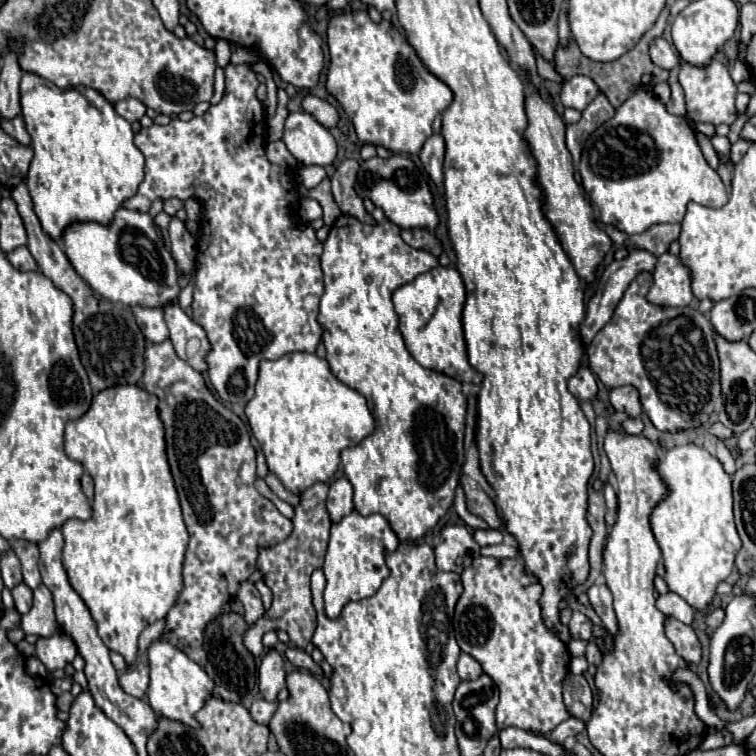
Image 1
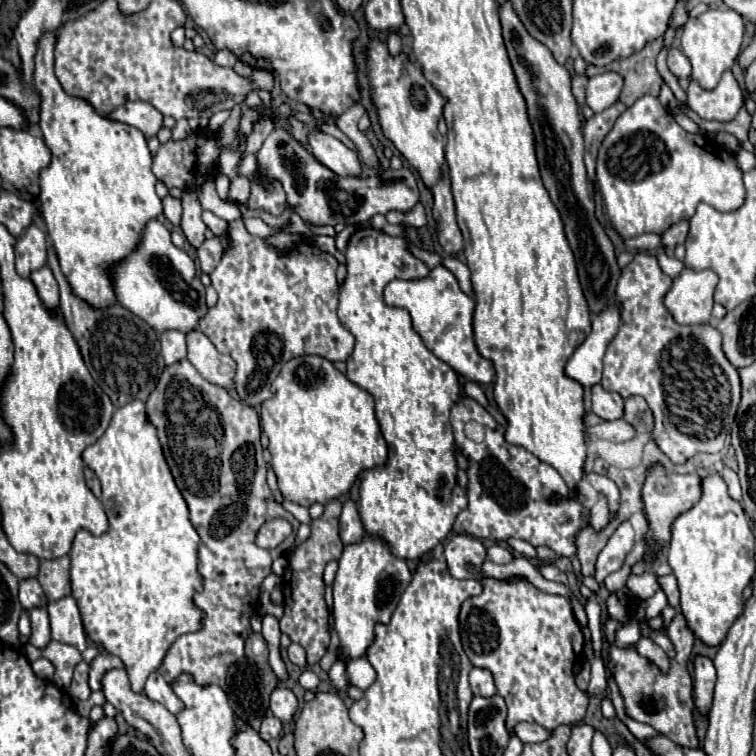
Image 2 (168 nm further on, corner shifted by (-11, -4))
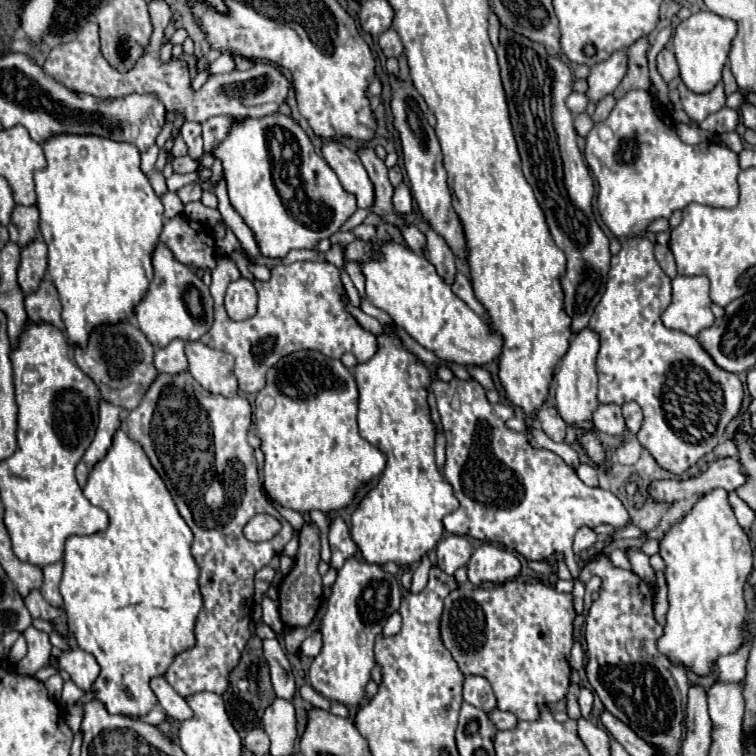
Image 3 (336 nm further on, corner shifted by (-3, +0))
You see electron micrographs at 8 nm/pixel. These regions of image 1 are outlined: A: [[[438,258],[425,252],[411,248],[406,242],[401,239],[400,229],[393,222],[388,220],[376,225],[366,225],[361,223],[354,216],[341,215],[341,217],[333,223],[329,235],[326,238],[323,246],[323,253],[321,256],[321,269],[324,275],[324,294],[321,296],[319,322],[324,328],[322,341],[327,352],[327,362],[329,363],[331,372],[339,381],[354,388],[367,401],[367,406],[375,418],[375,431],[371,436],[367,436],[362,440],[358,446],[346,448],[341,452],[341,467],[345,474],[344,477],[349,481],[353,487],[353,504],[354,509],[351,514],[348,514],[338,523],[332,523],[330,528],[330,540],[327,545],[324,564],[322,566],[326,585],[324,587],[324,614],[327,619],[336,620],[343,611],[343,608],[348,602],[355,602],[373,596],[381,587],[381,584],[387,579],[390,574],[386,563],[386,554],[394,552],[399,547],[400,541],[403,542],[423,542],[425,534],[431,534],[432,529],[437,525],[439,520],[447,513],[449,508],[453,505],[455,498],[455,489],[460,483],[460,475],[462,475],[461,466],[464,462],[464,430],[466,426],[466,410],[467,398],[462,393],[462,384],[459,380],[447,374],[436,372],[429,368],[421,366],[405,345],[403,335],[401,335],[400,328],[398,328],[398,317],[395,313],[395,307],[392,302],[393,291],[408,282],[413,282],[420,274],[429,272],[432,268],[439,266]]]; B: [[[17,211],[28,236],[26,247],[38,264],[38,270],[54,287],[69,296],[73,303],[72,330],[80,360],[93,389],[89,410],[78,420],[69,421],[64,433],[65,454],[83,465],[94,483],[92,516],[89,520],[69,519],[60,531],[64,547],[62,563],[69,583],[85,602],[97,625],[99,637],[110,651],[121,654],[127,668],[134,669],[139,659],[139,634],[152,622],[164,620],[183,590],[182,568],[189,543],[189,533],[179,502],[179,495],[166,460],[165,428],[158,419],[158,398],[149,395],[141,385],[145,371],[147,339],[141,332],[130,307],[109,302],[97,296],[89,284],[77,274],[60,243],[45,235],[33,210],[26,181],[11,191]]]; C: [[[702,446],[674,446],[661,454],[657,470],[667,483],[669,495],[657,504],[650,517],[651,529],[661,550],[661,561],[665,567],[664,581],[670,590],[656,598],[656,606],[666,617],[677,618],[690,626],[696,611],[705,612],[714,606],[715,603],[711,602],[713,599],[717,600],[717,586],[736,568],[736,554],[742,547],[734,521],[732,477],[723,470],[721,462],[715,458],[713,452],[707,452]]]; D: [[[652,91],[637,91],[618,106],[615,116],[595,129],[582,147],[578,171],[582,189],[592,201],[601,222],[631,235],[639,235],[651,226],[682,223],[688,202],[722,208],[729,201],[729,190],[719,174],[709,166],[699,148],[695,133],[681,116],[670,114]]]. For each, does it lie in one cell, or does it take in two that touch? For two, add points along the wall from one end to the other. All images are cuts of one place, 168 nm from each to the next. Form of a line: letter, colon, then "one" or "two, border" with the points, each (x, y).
A: two, border (354, 508), (364, 516), (378, 513), (400, 540)
B: two, border (138, 385), (108, 387), (94, 394)
C: two, border (670, 591), (678, 594), (695, 611)
D: one

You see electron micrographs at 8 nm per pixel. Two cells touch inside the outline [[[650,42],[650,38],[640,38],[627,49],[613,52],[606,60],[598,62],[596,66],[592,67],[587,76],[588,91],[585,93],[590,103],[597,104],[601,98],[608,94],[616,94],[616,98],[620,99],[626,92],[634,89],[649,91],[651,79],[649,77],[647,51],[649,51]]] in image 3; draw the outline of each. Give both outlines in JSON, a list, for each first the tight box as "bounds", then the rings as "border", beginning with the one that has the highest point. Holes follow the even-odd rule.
[{"bounds":[617,38,651,99],"border":[[[640,38],[626,49],[628,67],[626,76],[624,76],[624,79],[620,81],[620,85],[617,87],[617,99],[634,89],[649,91],[651,79],[649,77],[647,51],[649,51],[650,42],[650,38]]]},{"bounds":[585,49,627,104],"border":[[[626,49],[613,52],[606,60],[592,67],[587,76],[588,91],[585,93],[590,103],[597,104],[604,96],[616,94],[620,81],[626,76],[627,67]]]}]

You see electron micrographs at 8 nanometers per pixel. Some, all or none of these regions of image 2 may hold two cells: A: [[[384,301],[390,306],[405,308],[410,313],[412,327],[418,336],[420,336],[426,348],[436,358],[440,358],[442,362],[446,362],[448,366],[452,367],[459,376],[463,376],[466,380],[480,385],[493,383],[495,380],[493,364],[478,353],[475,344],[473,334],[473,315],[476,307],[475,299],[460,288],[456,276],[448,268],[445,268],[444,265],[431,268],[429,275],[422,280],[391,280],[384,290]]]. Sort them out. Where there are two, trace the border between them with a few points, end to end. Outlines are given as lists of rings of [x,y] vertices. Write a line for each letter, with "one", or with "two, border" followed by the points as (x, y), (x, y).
A: one

